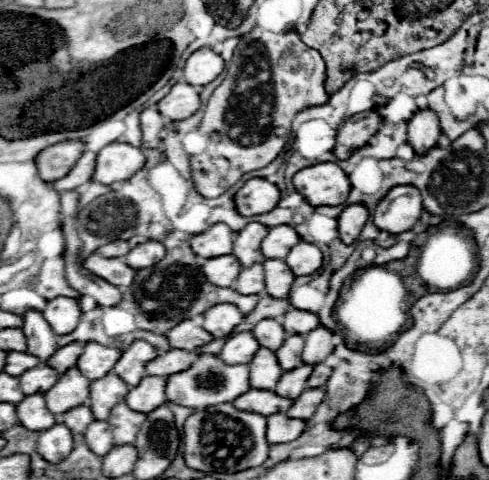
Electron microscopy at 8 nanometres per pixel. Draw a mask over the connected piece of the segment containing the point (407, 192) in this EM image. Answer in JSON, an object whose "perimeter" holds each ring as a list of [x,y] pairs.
{"perimeter":[[[398,185],[392,187],[374,211],[374,225],[390,235],[410,231],[422,215],[422,197],[416,187]]]}

